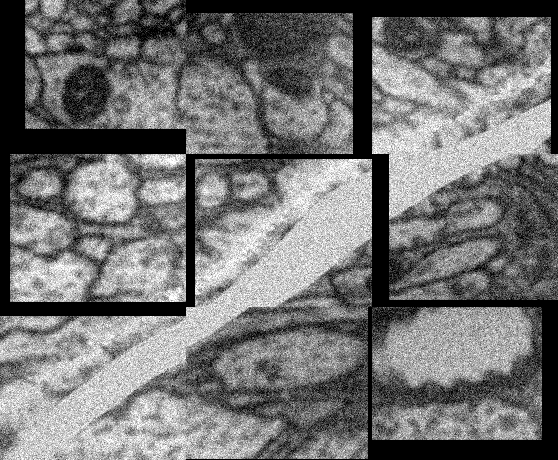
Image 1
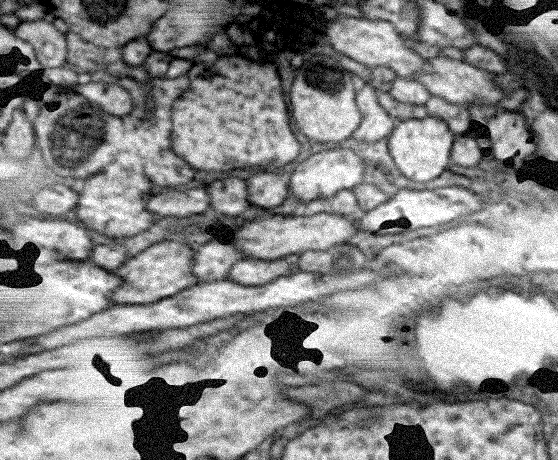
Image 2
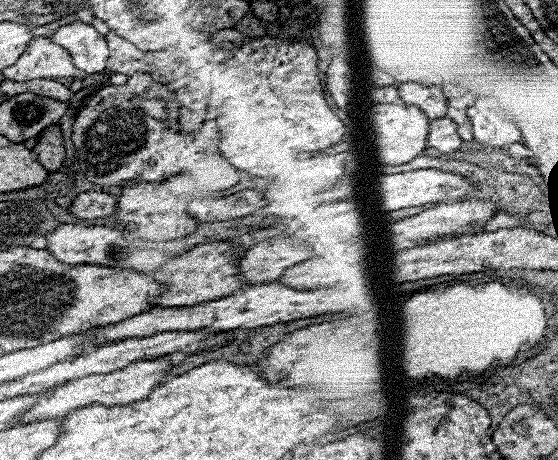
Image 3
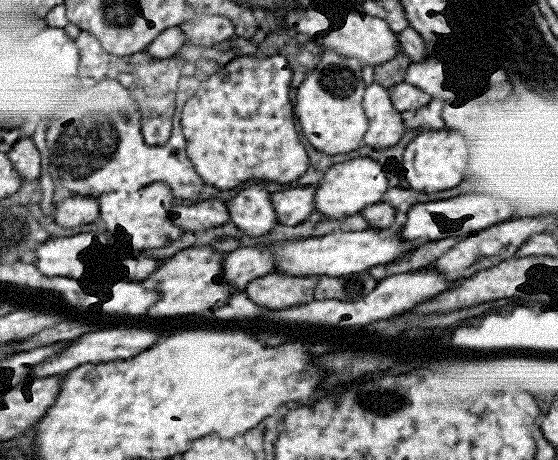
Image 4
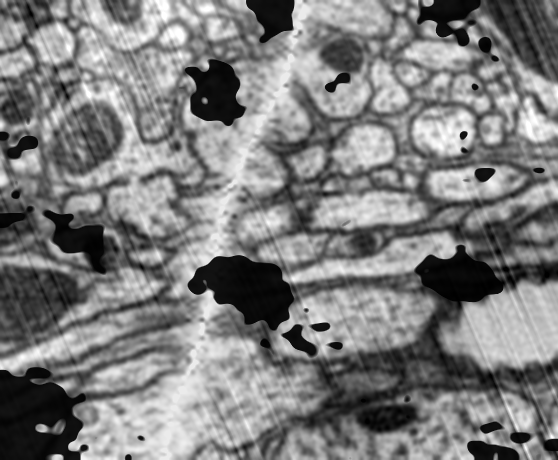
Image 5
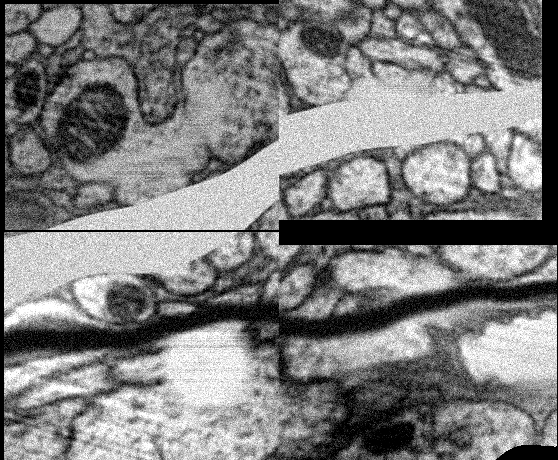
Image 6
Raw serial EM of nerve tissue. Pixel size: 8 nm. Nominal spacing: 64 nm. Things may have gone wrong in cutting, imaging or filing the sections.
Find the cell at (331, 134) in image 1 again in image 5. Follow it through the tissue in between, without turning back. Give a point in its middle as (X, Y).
(391, 97)

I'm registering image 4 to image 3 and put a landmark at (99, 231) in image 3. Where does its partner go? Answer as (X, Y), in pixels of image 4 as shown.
(78, 242)

